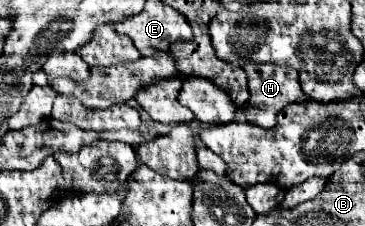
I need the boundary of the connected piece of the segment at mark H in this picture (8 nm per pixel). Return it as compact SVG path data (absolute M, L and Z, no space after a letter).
M252 62L244 64L244 72L248 76L248 90L250 90L250 100L246 106L252 106L252 110L244 110L244 116L248 122L258 124L262 128L274 128L276 126L276 114L282 112L288 104L310 100L300 88L298 74L288 72L288 70L290 70L288 66L272 66L272 64L252 66Z

